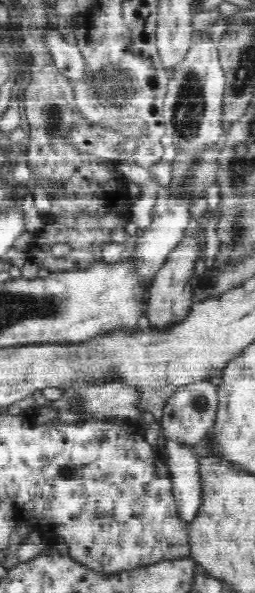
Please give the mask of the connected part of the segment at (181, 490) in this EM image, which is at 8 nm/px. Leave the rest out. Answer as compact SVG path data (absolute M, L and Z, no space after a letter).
M167 442L163 450L166 474L171 474L172 488L179 502L179 514L188 521L196 518L204 498L204 483L200 474L198 454L174 442Z

